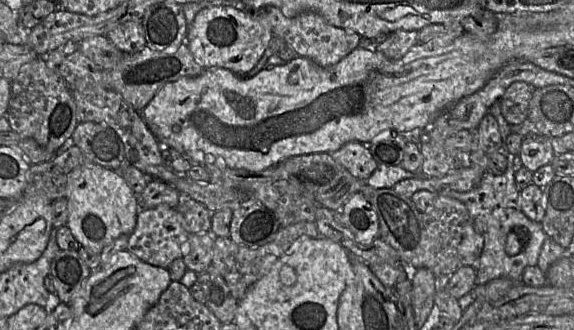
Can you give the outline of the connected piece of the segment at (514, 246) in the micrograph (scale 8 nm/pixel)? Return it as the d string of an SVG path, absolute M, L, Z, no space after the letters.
M500 100L490 108L489 113L497 120L502 138L502 151L507 158L507 169L502 175L492 175L485 172L478 186L467 192L457 192L450 189L436 189L424 178L409 178L396 183L392 188L400 195L411 198L417 191L429 191L435 195L448 196L462 202L471 217L475 230L482 234L484 246L480 258L475 266L477 271L476 284L482 285L493 279L505 277L515 284L521 283L522 275L528 266L537 266L543 243L547 239L541 224L527 218L520 207L520 191L515 184L514 156L506 149L506 140L511 133L510 124L501 113Z

